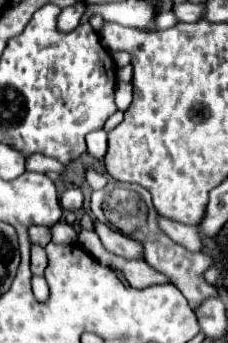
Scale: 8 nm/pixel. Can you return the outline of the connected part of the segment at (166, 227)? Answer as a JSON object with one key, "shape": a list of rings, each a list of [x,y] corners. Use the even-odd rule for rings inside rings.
{"shape":[[[160,217],[160,227],[162,227],[162,231],[166,231],[168,237],[172,237],[176,243],[186,247],[188,251],[196,253],[196,251],[204,249],[204,241],[202,241],[202,235],[200,235],[198,227],[182,225],[182,223],[164,219],[164,217]]]}

